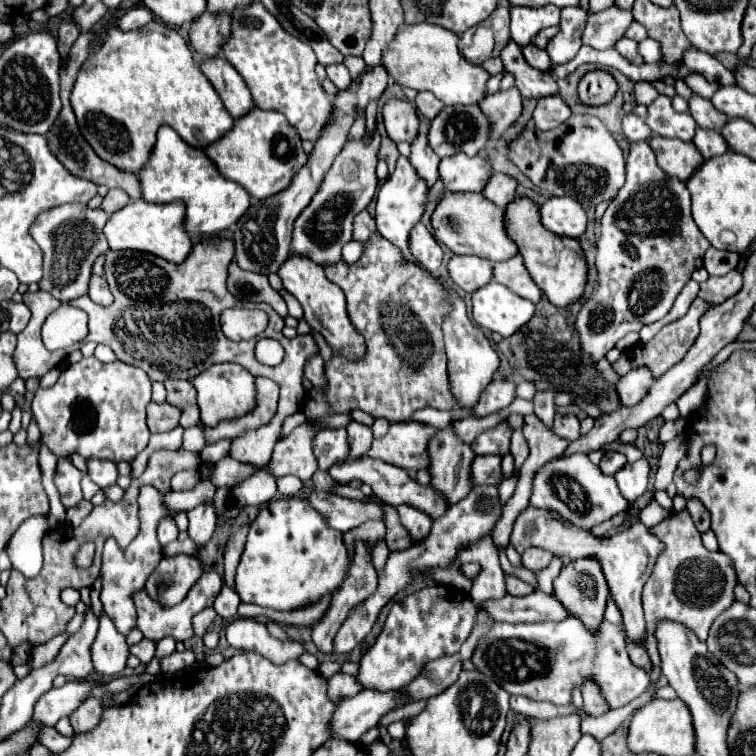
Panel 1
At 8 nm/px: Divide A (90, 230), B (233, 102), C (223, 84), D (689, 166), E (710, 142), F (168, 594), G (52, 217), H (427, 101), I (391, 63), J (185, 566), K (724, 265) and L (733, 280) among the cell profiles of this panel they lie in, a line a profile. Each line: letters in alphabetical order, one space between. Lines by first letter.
A G
B C
D
E
F J
H
I
K
L

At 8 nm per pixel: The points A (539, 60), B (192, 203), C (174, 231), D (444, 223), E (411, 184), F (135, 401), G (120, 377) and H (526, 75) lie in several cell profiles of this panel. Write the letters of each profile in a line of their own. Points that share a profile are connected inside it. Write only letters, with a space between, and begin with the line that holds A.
A
B
C
D
E
F G
H

